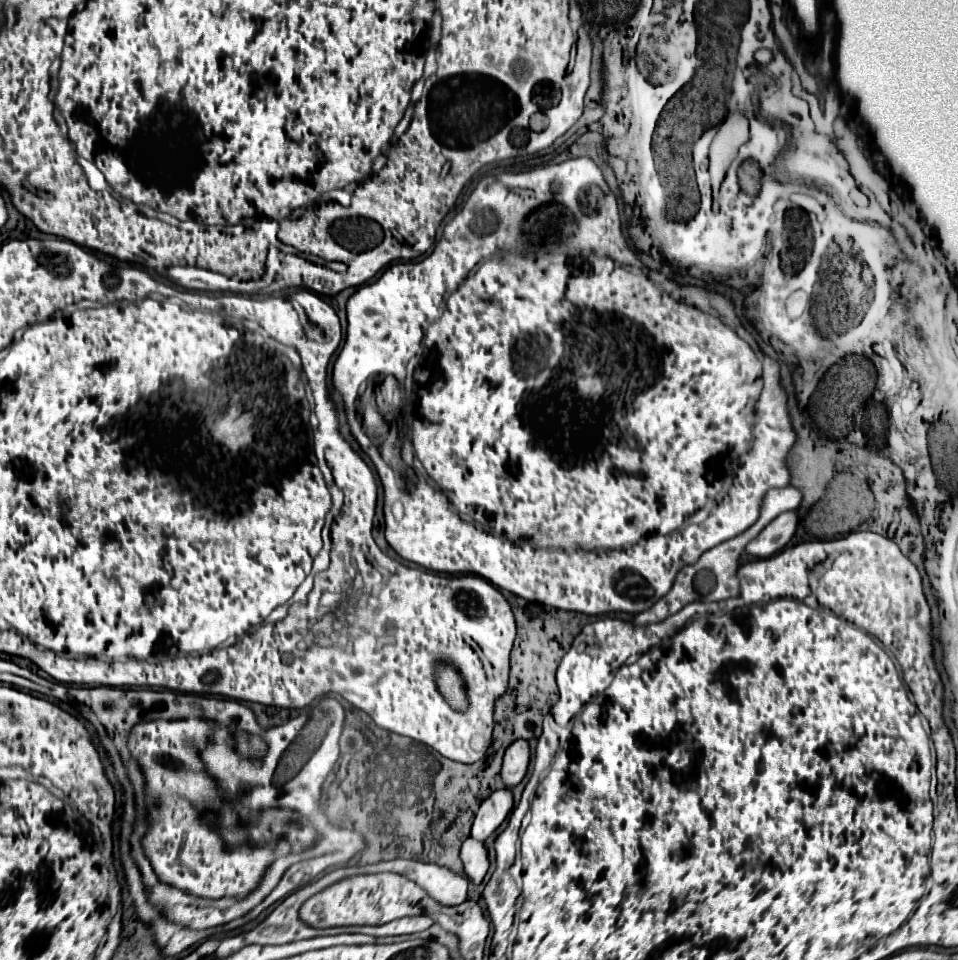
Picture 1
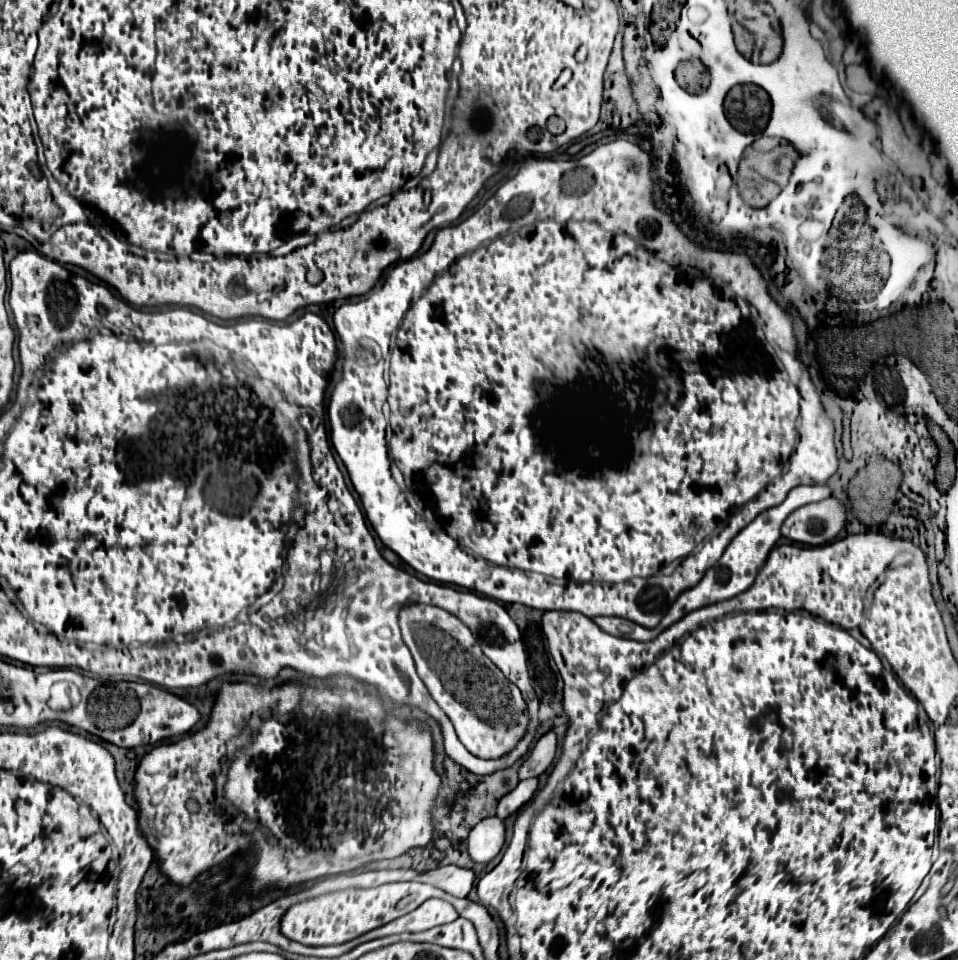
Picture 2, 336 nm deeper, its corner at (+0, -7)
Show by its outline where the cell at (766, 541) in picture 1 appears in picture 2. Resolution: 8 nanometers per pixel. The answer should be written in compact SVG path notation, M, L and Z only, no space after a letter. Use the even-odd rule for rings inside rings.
M836 497L796 509L782 525L782 535L804 545L824 545L846 525L846 507Z

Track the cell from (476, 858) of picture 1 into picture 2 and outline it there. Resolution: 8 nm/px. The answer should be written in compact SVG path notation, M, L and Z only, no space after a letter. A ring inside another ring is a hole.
M498 817L482 819L470 831L470 837L468 837L470 857L476 863L492 861L498 855L498 851L502 849L504 839L506 839L506 827L504 827L502 819L498 819Z

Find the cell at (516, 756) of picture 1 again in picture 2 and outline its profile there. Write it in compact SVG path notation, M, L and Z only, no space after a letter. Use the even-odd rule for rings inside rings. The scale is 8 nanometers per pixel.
M548 731L544 737L540 737L538 743L534 745L532 753L520 767L520 773L518 773L520 779L530 779L530 777L542 775L552 765L554 757L556 757L556 747L558 747L558 739L556 739L554 731Z

